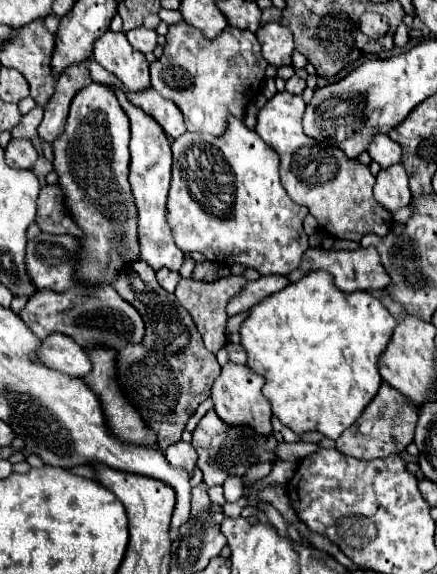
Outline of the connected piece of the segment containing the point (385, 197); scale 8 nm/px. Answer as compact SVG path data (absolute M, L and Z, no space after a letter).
M391 165L387 169L381 169L375 183L375 199L387 209L395 211L399 207L407 207L411 203L411 193L407 185L407 173L403 165Z

